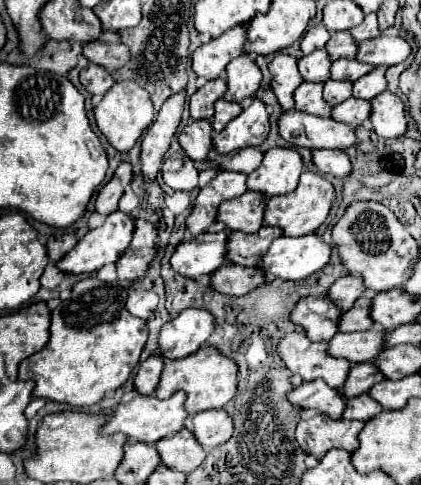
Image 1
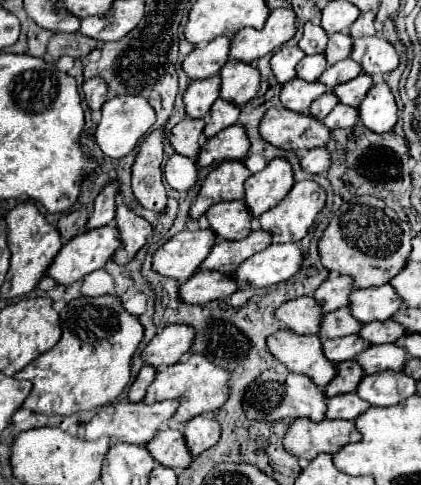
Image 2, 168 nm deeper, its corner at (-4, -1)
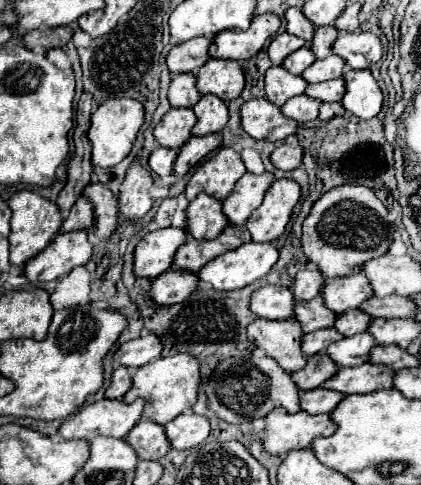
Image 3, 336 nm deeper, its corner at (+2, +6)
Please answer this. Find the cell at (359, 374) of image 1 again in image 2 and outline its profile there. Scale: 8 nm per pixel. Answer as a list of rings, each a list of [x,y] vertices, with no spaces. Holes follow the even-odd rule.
[[[344,361],[344,363],[338,363],[336,369],[338,369],[336,377],[334,377],[332,383],[328,383],[328,387],[324,389],[328,397],[344,395],[344,393],[356,391],[358,381],[364,379],[364,375],[366,375],[366,373],[362,371],[362,367],[358,367],[356,361]]]

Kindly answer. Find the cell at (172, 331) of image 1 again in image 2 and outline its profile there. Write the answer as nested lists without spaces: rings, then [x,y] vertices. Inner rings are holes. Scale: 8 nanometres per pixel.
[[[176,323],[176,325],[166,325],[162,333],[158,333],[148,347],[142,351],[144,363],[154,365],[156,369],[174,365],[180,361],[184,353],[190,351],[194,341],[194,327]]]

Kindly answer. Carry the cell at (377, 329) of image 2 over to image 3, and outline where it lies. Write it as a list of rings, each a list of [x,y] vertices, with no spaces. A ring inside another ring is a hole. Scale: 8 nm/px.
[[[348,310],[348,312],[342,312],[340,316],[336,314],[336,324],[334,328],[342,334],[342,336],[354,336],[358,332],[348,332],[348,330],[366,330],[368,324],[370,324],[370,316],[362,310]]]

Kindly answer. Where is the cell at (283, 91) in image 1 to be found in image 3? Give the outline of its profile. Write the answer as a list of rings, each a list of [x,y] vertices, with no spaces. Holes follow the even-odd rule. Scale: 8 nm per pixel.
[[[282,32],[282,34],[276,34],[276,36],[272,38],[272,42],[270,42],[270,46],[268,46],[268,56],[270,56],[270,60],[272,60],[274,64],[282,64],[282,60],[284,60],[288,54],[296,52],[296,50],[302,48],[304,44],[306,44],[306,42],[304,42],[302,38],[292,36],[292,34],[288,34],[288,32]]]

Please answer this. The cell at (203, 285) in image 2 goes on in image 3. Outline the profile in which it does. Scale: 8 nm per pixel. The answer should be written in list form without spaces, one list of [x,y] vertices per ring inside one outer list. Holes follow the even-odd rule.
[[[168,270],[156,276],[150,284],[150,300],[158,306],[172,306],[186,300],[198,288],[198,276],[186,270]]]

